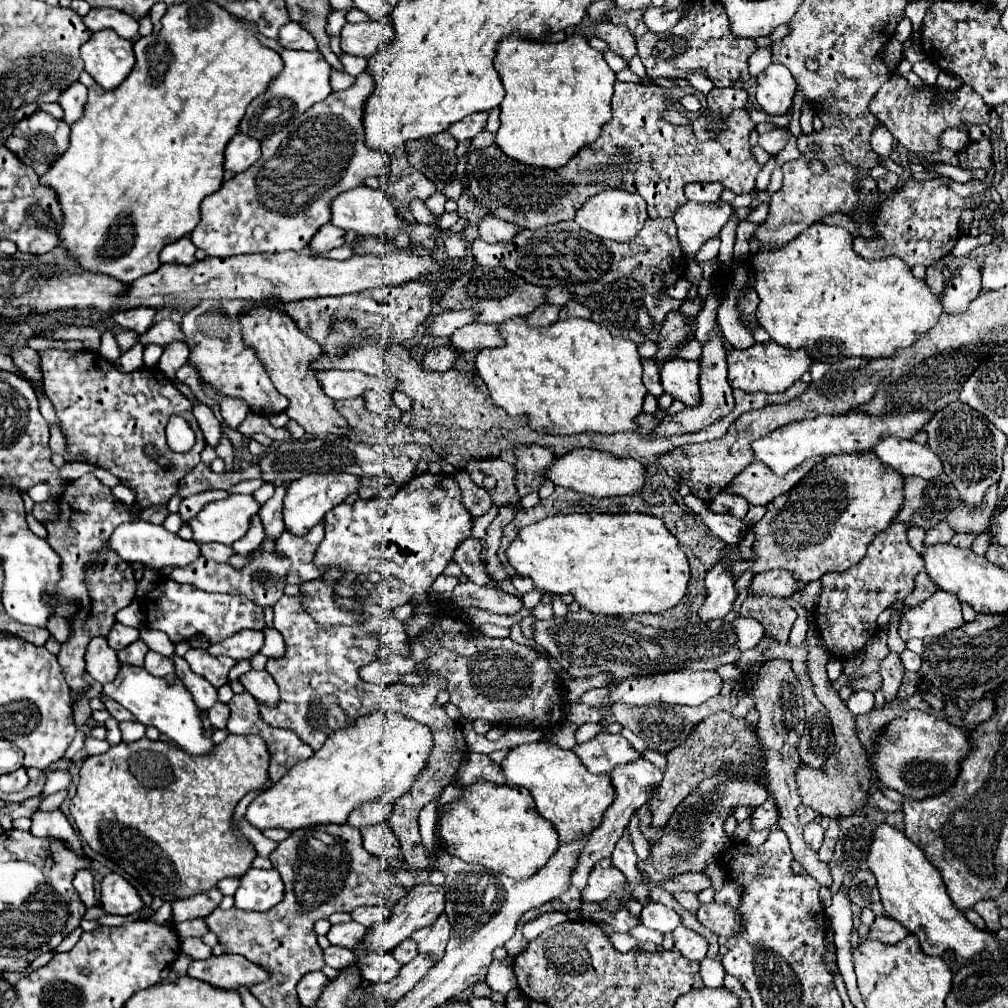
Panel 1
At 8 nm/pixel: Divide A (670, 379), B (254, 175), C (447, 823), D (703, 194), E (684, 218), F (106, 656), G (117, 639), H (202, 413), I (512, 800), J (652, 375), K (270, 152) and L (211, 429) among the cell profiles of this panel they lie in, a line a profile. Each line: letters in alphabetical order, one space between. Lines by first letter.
A
B K
C I
D
E
F
G
H L
J

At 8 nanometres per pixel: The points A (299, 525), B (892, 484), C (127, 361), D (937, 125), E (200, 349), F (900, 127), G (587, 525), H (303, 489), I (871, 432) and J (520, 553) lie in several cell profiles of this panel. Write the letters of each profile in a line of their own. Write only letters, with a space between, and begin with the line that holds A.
A H
B
C
D F
E
G J
I

